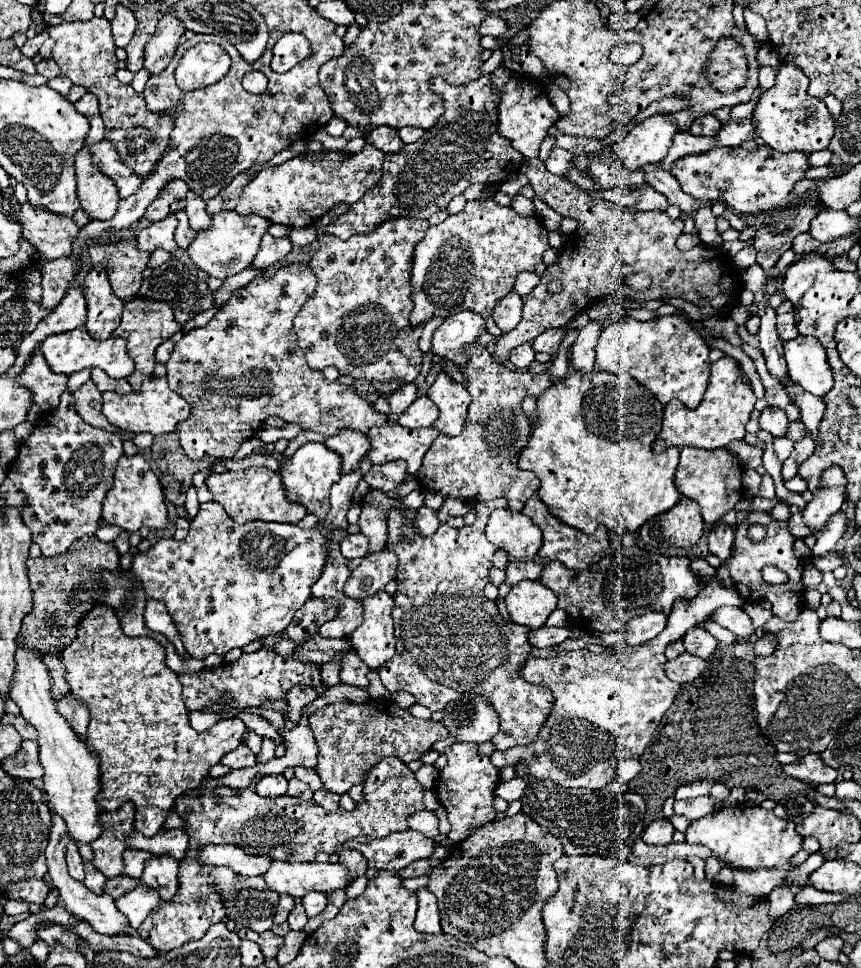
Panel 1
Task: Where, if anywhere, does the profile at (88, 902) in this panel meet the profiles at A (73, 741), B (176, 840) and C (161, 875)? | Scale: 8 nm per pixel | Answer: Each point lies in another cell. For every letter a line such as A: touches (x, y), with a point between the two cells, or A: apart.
A: touches (64, 823)
B: apart
C: apart

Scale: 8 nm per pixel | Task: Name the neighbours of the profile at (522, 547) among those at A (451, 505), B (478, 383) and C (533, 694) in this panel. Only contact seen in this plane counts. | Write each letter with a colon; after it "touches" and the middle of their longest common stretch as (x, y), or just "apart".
A: apart
B: touches (514, 511)
C: touches (486, 524)

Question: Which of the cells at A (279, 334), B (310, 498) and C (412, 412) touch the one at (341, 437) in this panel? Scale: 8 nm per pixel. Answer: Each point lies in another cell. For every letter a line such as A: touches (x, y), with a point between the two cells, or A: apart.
A: touches (357, 430)
B: touches (336, 453)
C: apart

